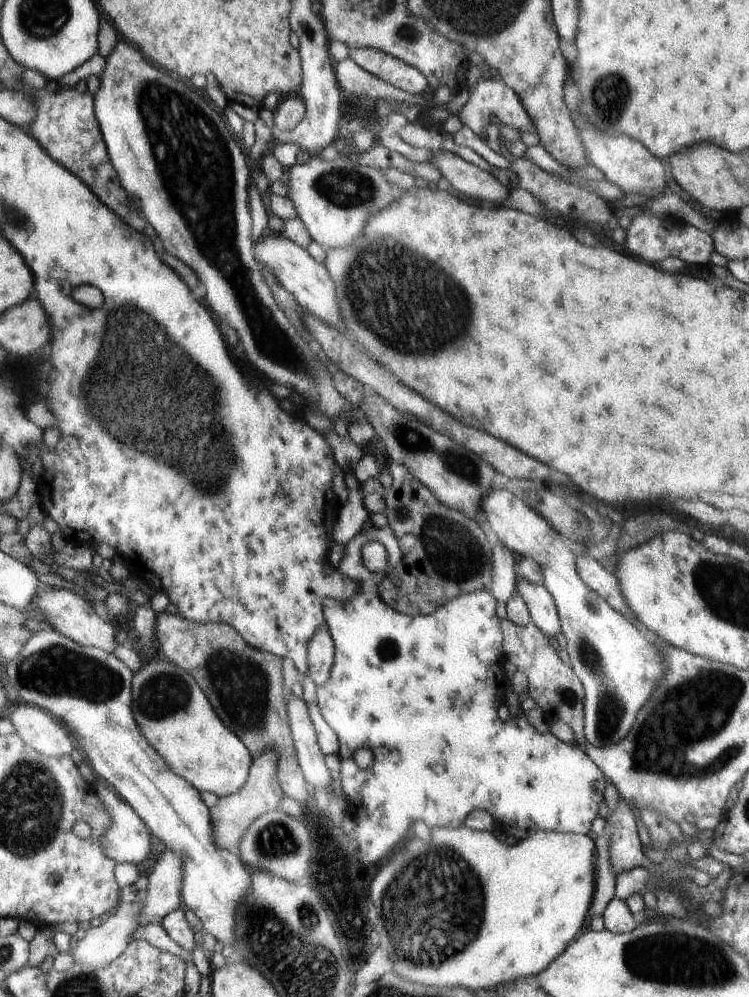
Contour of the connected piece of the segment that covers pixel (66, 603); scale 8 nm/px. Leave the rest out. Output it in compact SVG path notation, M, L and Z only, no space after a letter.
M41 585L35 592L33 606L40 608L41 614L55 631L78 644L96 647L113 654L112 651L118 644L115 640L114 628L108 618L96 610L82 594L76 593L72 589L56 589Z

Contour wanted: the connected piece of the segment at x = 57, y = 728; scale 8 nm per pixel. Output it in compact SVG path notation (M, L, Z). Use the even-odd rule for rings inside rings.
M18 703L10 709L10 722L14 725L18 736L36 752L45 757L59 757L62 755L70 755L72 749L76 747L75 739L68 737L67 730L61 725L54 716L47 710L36 705L28 703Z

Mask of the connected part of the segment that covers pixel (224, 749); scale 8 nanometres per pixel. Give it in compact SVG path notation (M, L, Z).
M148 662L133 673L131 709L142 736L164 762L196 790L225 797L247 781L253 758L246 745L214 712L198 683L179 666Z

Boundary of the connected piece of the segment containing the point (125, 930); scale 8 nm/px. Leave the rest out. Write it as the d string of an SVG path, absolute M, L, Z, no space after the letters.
M120 902L112 915L101 926L86 931L81 941L73 941L72 952L76 965L97 969L108 966L118 958L132 940L139 926L143 904Z

